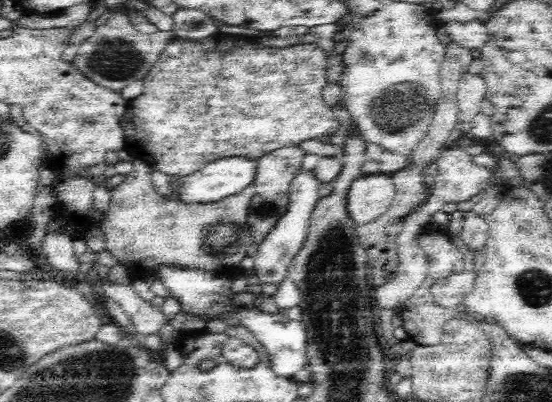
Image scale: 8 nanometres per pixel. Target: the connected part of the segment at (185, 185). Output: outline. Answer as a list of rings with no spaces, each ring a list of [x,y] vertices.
[[[232,156],[212,161],[198,172],[188,176],[180,176],[174,183],[173,197],[184,204],[197,204],[206,208],[211,203],[218,202],[227,196],[240,193],[240,190],[250,184],[256,172],[256,160],[250,160],[246,156]]]

